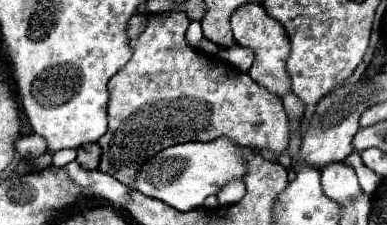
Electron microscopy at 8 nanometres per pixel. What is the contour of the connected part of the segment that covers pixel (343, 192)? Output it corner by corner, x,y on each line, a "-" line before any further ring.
344,162
326,164
322,170
322,190
334,202
348,202
348,198
356,198
362,192
356,172
352,166

